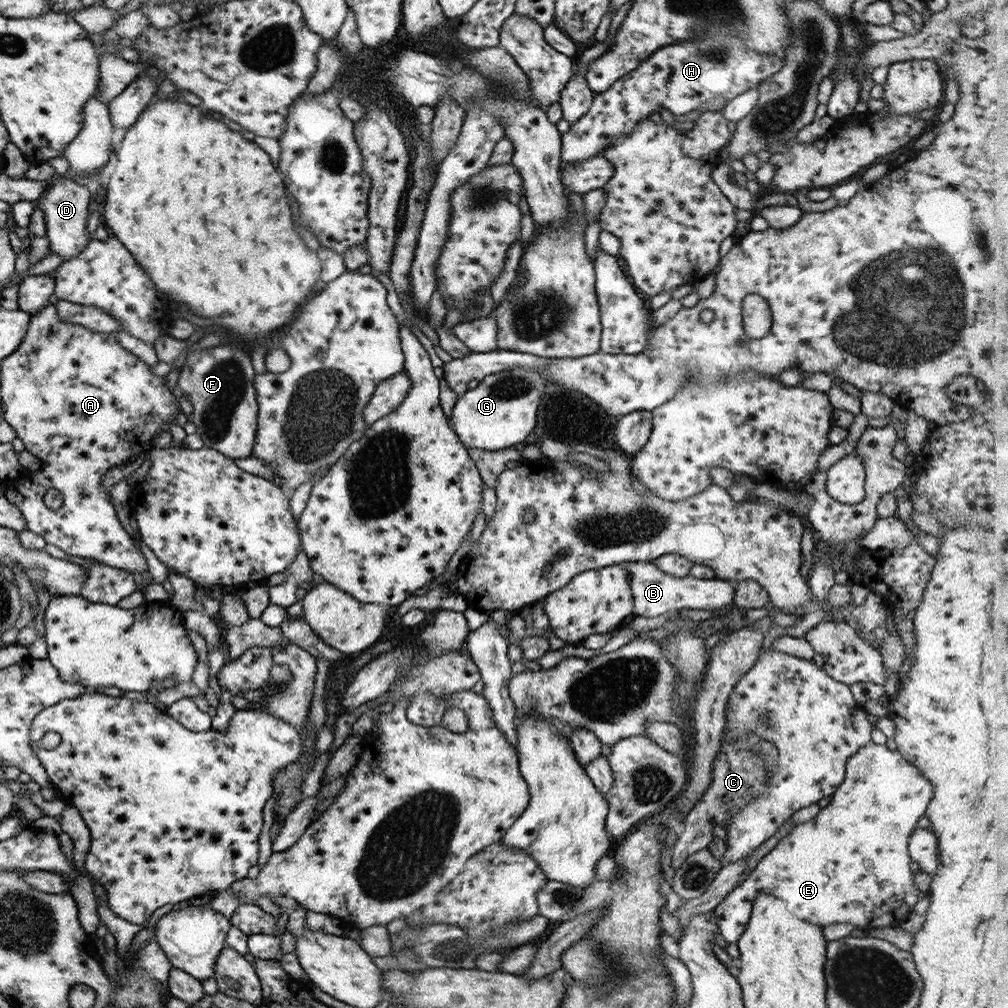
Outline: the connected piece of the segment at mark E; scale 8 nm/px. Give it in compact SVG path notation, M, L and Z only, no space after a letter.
M870 741L865 746L859 748L859 751L855 752L847 760L844 769L844 779L830 797L831 800L827 806L820 808L819 812L811 820L794 825L784 837L780 838L776 845L761 857L761 860L757 862L751 873L733 890L729 891L729 894L724 896L724 899L713 909L717 919L718 933L721 934L721 938L725 942L736 942L740 937L740 934L745 930L745 924L747 924L750 915L752 900L754 896L757 896L757 893L762 892L771 893L773 896L783 899L786 902L787 910L798 919L820 927L835 924L836 922L845 922L853 924L858 928L863 926L901 928L902 924L907 920L908 914L912 912L913 904L920 898L918 890L914 887L914 874L909 869L910 858L907 850L907 841L909 835L917 826L917 818L925 814L926 806L931 802L931 798L933 798L931 783L921 776L921 773L917 771L915 766L903 760L896 750L888 750L884 745L880 746Z

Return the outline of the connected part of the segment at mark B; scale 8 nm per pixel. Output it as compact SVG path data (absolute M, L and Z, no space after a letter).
M647 560L622 563L628 572L630 593L633 601L632 617L651 618L665 612L679 611L688 608L693 610L715 610L732 606L734 595L733 582L721 579L699 579L689 574L681 578L669 576L661 572L652 562Z

